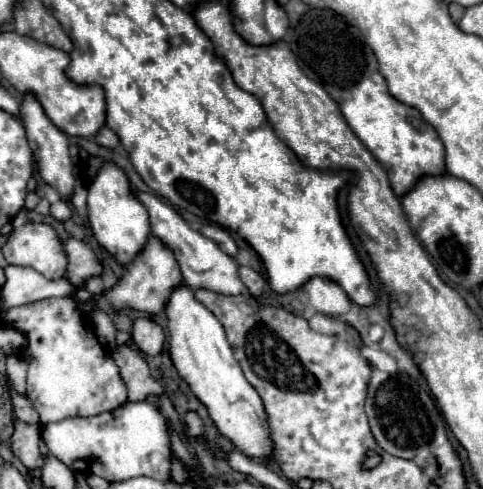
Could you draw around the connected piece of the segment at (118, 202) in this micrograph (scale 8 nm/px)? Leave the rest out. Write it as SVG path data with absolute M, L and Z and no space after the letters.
M113 161L105 163L89 185L87 217L99 245L103 245L123 265L127 265L127 261L131 261L131 257L143 249L143 241L147 241L147 233L151 233L145 205L137 199L125 171Z

